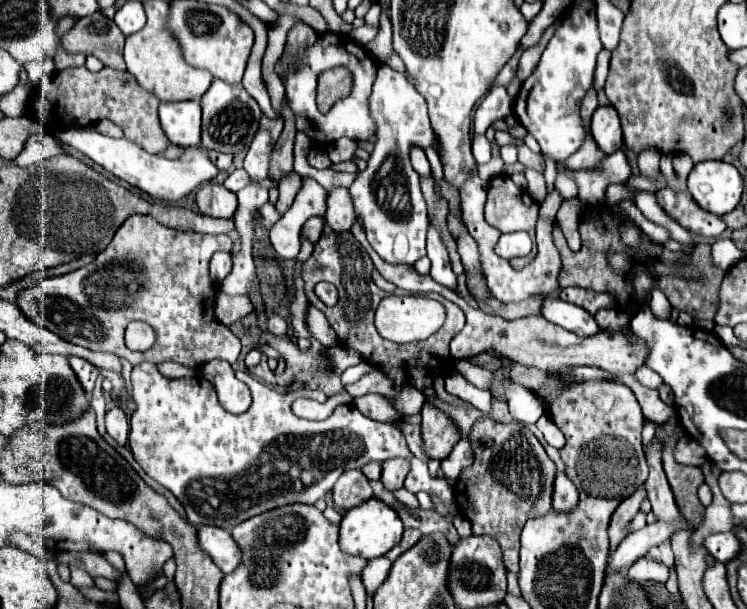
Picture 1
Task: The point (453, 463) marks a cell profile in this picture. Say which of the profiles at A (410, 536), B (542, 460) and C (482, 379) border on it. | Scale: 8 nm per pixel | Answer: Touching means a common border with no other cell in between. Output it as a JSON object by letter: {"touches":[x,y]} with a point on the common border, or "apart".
{"A":"apart","B":{"touches":[473,457]},"C":"apart"}

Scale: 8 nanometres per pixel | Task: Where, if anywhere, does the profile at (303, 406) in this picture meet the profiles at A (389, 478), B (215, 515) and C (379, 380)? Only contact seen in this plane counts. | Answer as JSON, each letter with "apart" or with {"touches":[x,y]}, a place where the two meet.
{"A":"apart","B":{"touches":[314,419]},"C":{"touches":[347,393]}}

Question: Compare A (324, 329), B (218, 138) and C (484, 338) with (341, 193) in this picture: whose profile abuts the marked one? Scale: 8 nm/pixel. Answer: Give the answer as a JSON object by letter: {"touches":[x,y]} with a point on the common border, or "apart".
{"A":"apart","B":"apart","C":{"touches":[353,223]}}

